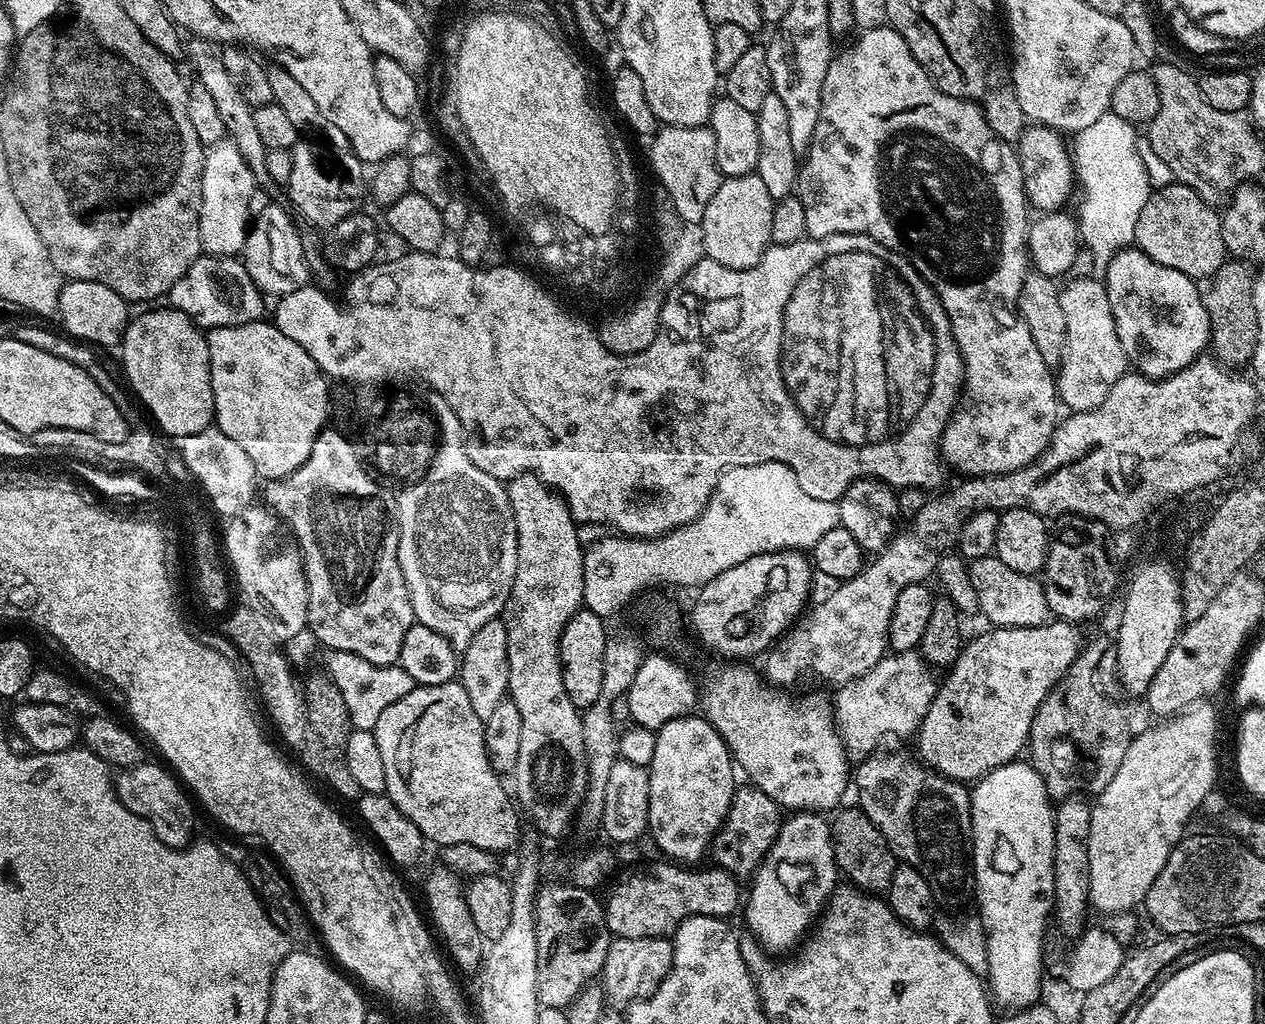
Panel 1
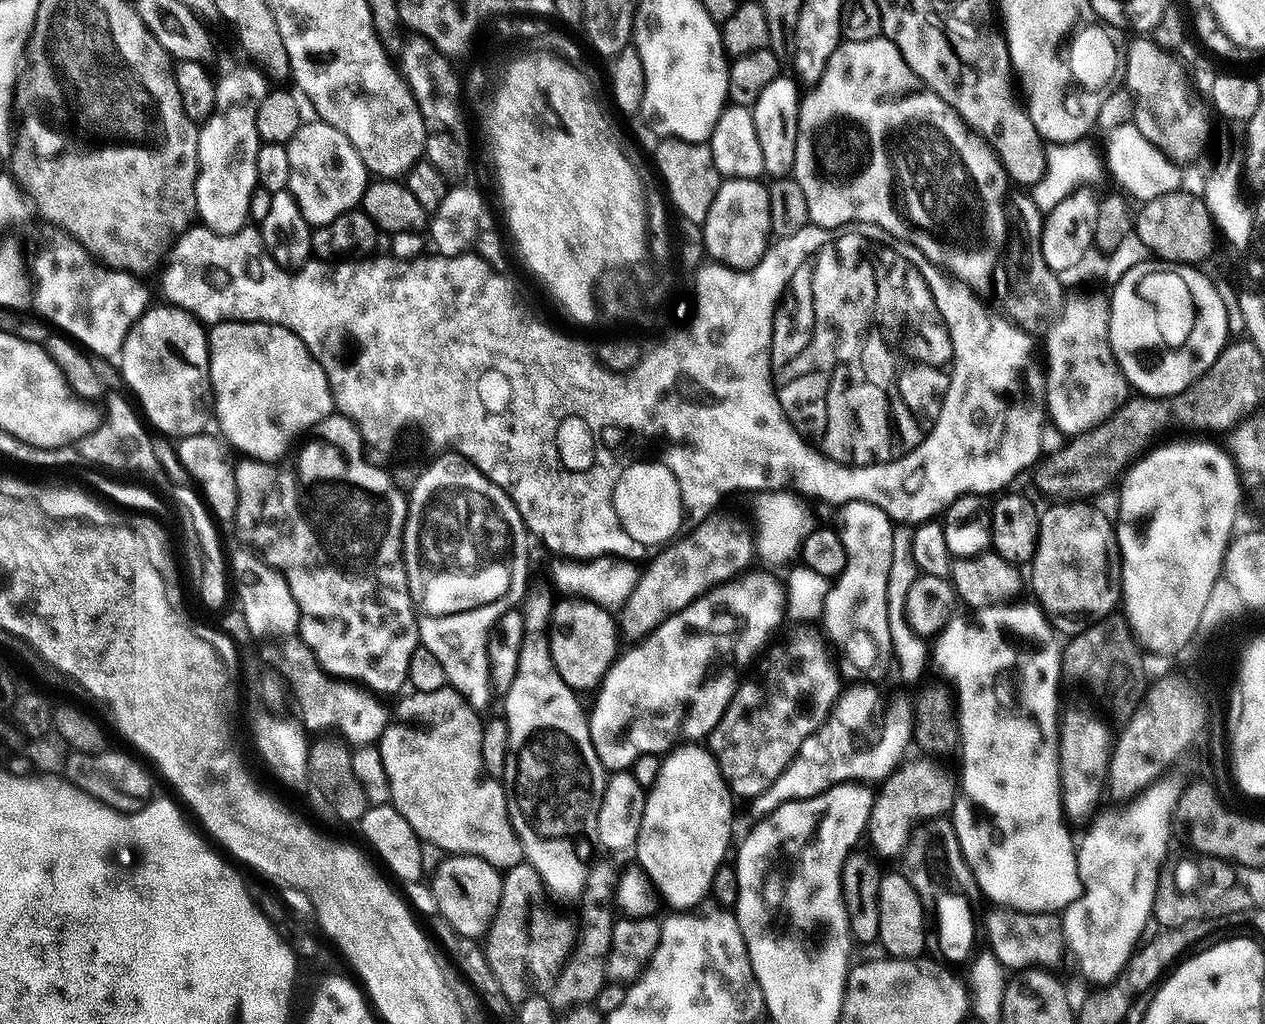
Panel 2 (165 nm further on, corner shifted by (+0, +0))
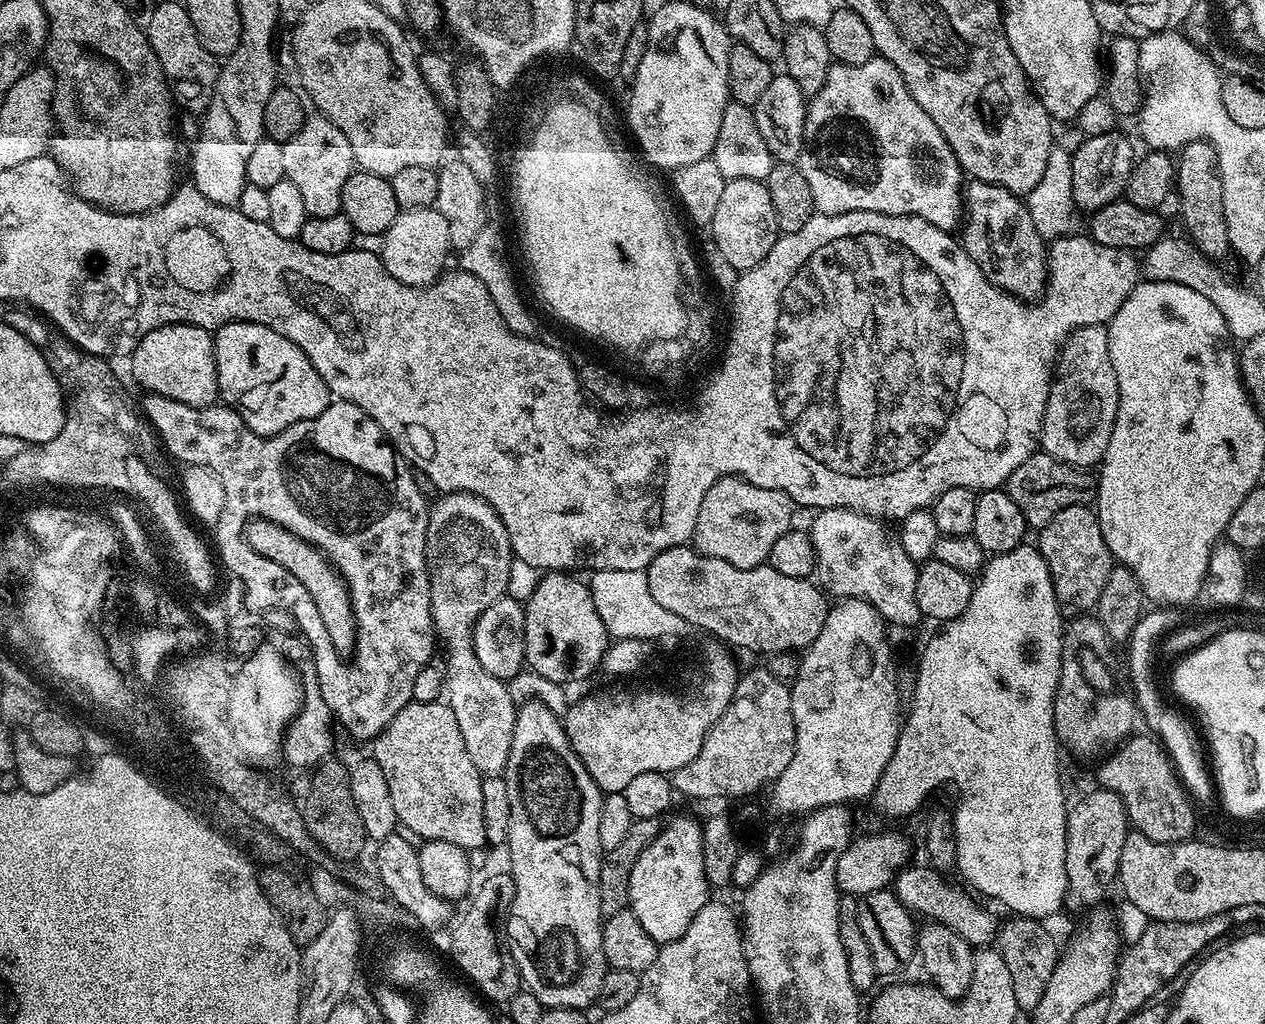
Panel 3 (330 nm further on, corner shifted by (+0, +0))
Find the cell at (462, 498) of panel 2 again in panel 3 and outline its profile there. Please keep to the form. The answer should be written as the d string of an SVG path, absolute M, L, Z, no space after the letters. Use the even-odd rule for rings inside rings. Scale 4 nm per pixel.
M446 492L439 498L441 500L437 504L435 501L428 513L428 574L432 578L432 621L442 652L444 648L448 655L448 664L443 665L446 703L454 718L458 718L458 730L462 730L462 742L466 742L470 762L474 762L474 766L482 774L500 774L510 758L518 704L512 698L509 685L494 678L494 674L486 674L482 662L478 662L478 654L474 654L472 628L482 610L486 610L486 606L498 602L506 594L513 558L512 547L502 518L482 498L469 492Z

